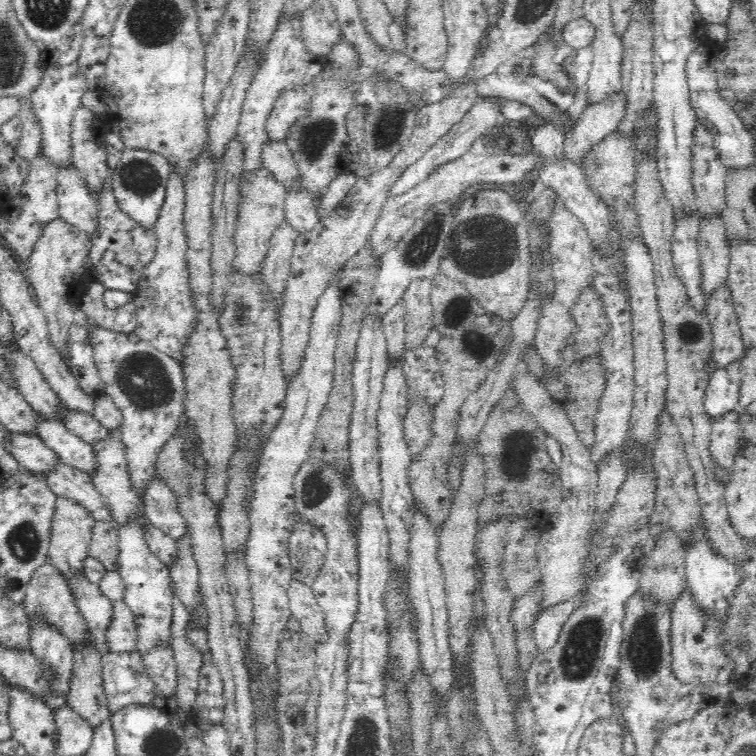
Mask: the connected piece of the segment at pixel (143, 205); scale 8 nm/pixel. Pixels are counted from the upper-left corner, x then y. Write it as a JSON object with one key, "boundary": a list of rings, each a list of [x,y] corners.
{"boundary":[[[125,148],[110,178],[120,210],[138,225],[148,229],[154,228],[164,205],[170,170],[171,164],[160,154],[148,150]]]}

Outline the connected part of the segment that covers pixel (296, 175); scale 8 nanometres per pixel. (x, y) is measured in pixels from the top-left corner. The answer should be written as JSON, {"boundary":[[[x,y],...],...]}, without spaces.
{"boundary":[[[270,141],[264,146],[263,167],[287,190],[304,188],[302,175],[285,141]]]}

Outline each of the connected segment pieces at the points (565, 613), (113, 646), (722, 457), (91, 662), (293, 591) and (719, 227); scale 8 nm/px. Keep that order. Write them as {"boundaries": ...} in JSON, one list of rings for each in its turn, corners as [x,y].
{"boundaries":[[[[575,601],[562,602],[549,606],[533,626],[533,638],[539,652],[551,649],[559,640],[564,624],[575,610]]],[[[123,601],[111,604],[114,612],[108,628],[109,652],[127,653],[136,648],[138,634],[134,613]]],[[[735,409],[712,421],[709,451],[712,460],[723,468],[733,468],[735,463],[739,440],[744,432],[743,426],[739,425],[740,417],[739,409]]],[[[81,639],[74,646],[73,672],[67,696],[68,707],[96,728],[111,718],[112,712],[103,688],[102,654],[89,644],[90,639]]],[[[292,581],[287,596],[291,614],[300,621],[302,633],[320,643],[328,638],[324,611],[318,605],[312,588],[302,582]]],[[[721,215],[702,219],[698,232],[701,289],[705,296],[712,296],[716,288],[724,286],[730,266],[729,240]]]]}

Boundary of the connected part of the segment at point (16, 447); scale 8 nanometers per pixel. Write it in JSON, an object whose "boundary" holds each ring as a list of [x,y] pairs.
{"boundary":[[[10,433],[7,451],[29,470],[47,476],[60,461],[59,456],[38,436],[30,433]]]}

